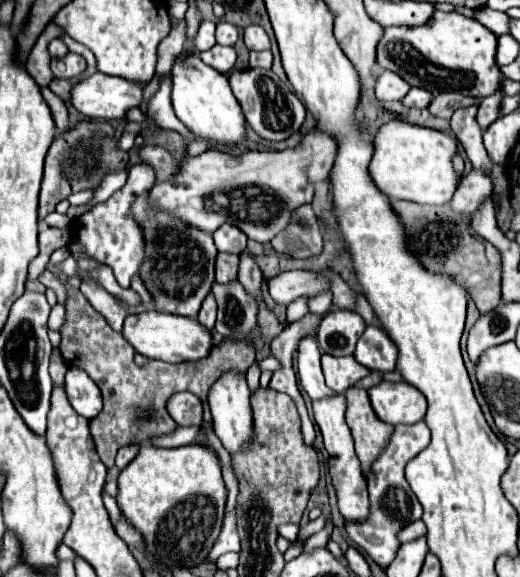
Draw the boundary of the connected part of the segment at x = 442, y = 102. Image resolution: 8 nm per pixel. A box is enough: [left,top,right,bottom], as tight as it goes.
[428,92,478,118]

